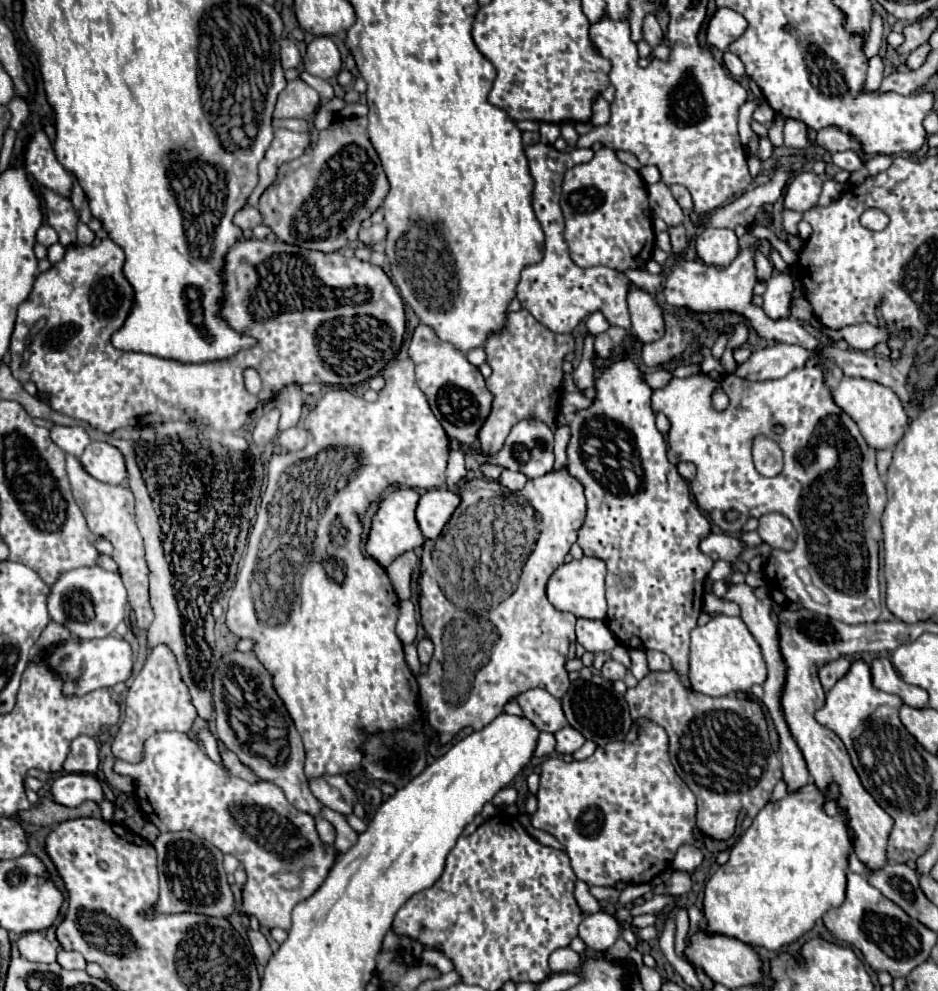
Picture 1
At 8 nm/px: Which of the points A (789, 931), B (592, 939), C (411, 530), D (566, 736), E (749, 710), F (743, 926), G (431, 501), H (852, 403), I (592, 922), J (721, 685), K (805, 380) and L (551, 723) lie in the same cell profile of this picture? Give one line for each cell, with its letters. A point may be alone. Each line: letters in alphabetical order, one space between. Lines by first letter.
A F
B I
C
D
E
G
H
J
K
L

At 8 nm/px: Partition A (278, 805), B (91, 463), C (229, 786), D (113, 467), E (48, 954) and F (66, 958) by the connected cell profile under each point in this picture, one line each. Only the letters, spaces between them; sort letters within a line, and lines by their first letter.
A C
B D
E
F

